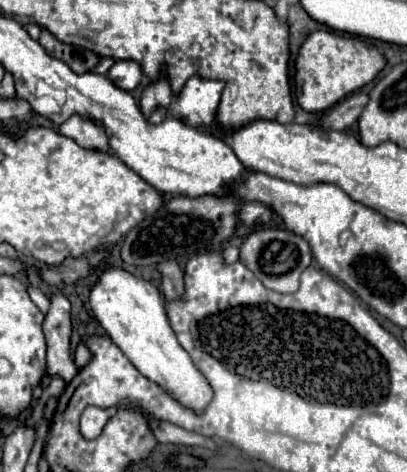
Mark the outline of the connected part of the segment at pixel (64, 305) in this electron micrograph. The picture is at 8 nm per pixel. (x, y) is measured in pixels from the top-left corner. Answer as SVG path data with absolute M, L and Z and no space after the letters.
M54 294L50 302L50 312L44 320L44 336L48 344L48 374L60 374L64 380L72 380L78 374L78 368L74 366L74 360L70 356L70 302L62 294Z

